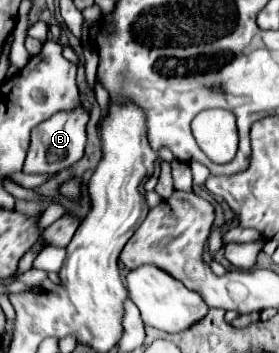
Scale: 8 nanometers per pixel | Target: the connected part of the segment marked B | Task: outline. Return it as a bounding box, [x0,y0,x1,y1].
[22,109,88,175]

